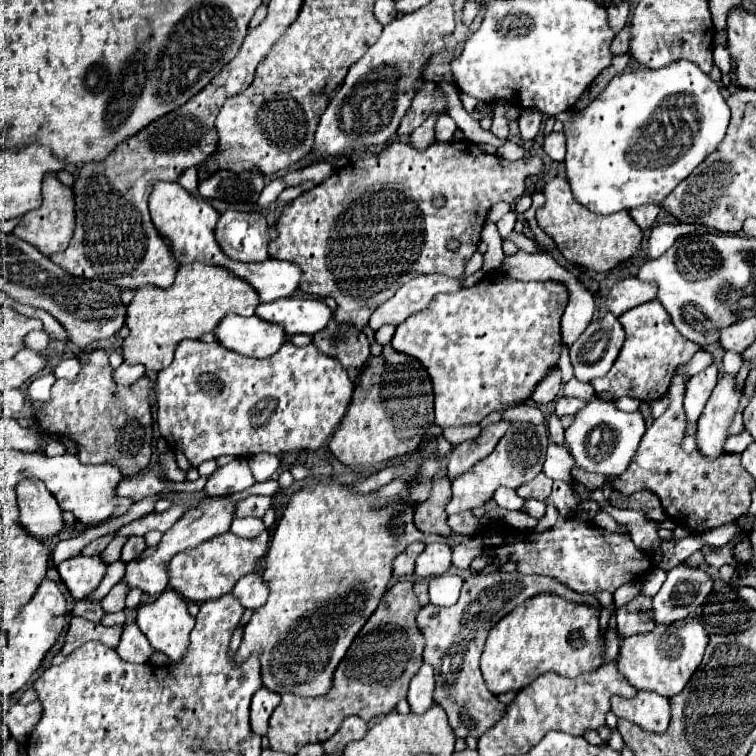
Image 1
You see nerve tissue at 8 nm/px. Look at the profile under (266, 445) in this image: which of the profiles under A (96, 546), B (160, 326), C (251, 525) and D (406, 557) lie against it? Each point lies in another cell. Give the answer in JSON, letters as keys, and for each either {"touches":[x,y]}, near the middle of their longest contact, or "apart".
{"A":"apart","B":{"touches":[174,352]},"C":"apart","D":"apart"}

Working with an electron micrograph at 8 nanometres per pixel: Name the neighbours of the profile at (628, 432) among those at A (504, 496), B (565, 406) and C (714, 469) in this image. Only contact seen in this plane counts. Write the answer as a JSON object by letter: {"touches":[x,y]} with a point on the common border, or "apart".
{"A":"apart","B":{"touches":[581,408]},"C":{"touches":[619,474]}}

